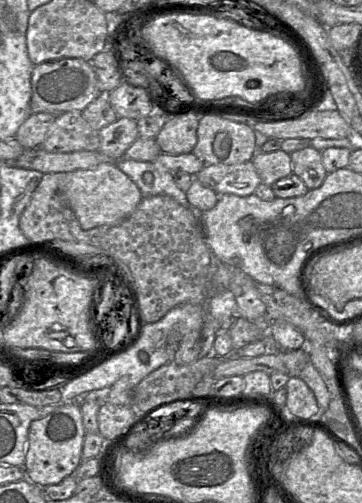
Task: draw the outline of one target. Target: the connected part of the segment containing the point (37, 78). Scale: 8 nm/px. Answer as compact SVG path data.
M60 59L44 62L33 67L31 75L32 113L61 114L67 111L83 111L101 95L98 80L91 63L82 59Z

